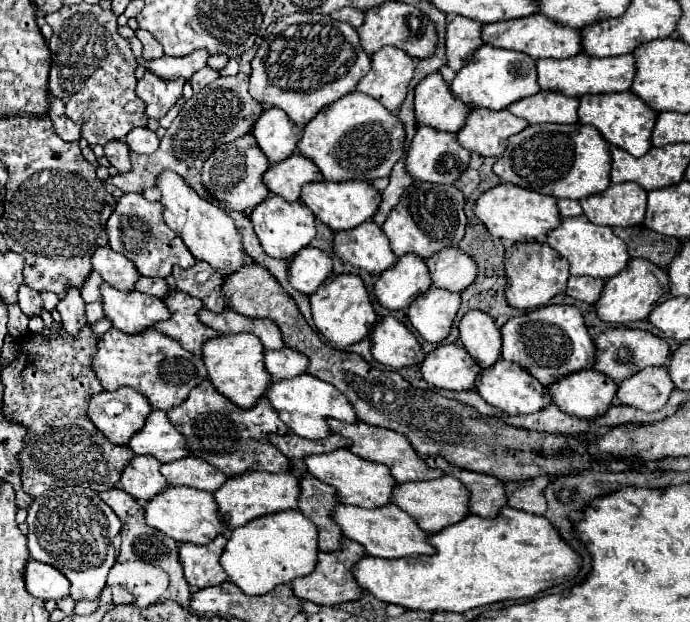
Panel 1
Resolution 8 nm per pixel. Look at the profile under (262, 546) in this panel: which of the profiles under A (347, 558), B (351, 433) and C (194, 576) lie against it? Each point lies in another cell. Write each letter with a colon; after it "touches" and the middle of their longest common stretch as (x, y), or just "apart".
A: touches (310, 572)
B: apart
C: touches (220, 558)

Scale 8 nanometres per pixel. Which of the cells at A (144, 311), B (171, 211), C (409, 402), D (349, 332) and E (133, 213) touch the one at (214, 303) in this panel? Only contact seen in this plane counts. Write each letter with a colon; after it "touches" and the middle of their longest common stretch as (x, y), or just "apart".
A: apart
B: touches (211, 266)
C: touches (223, 292)
D: apart
E: touches (182, 268)

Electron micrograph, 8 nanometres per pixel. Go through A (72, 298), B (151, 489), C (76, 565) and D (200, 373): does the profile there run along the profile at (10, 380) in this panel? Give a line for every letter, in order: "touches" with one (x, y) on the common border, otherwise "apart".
A: touches (70, 334)
B: touches (123, 470)
C: touches (65, 487)
D: touches (93, 369)

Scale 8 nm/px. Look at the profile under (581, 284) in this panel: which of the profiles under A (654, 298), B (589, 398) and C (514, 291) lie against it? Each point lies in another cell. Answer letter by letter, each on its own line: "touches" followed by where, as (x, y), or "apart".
A: touches (601, 291)
B: apart
C: touches (566, 283)

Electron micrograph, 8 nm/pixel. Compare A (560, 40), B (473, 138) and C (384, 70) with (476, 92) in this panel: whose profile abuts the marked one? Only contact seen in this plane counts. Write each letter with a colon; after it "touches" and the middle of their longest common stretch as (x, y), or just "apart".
A: touches (512, 49)
B: touches (489, 109)
C: apart

